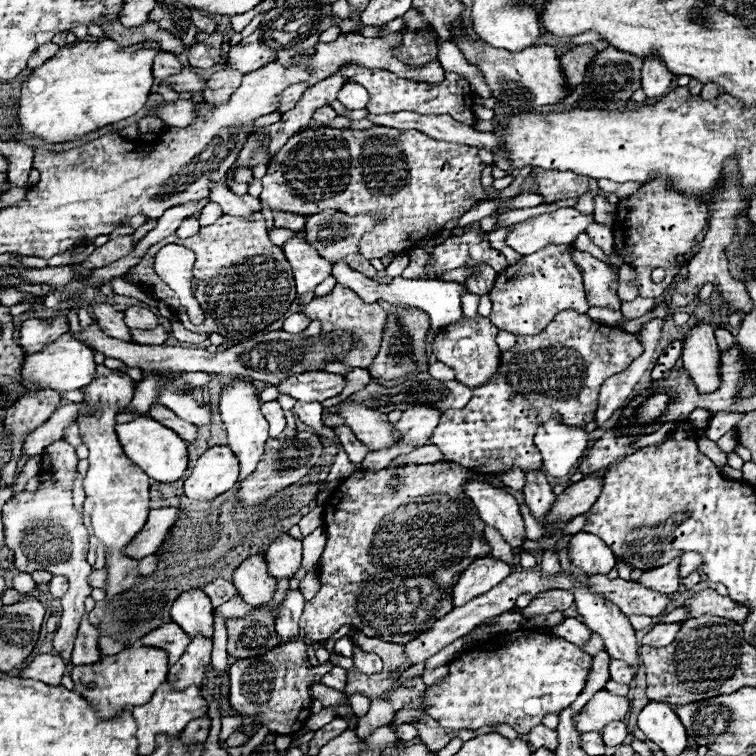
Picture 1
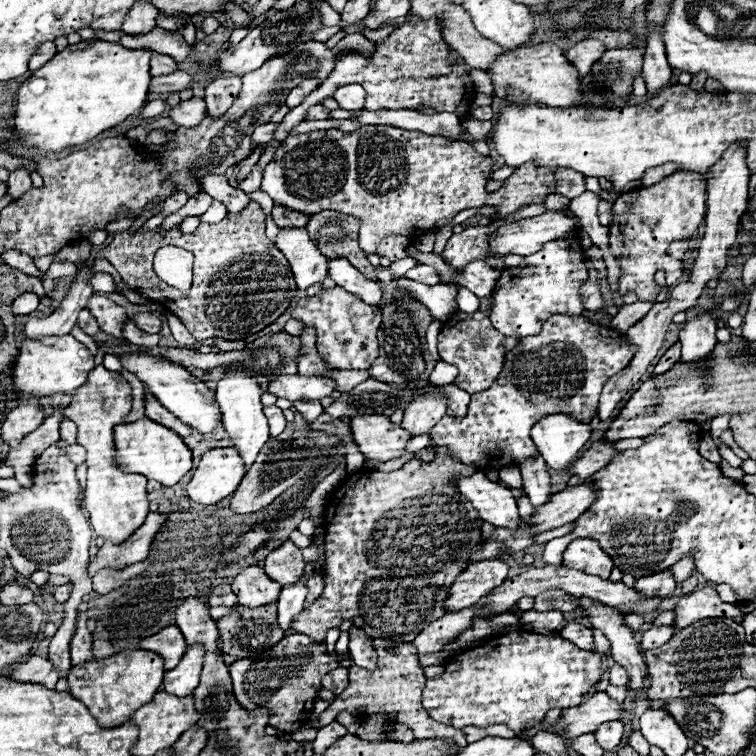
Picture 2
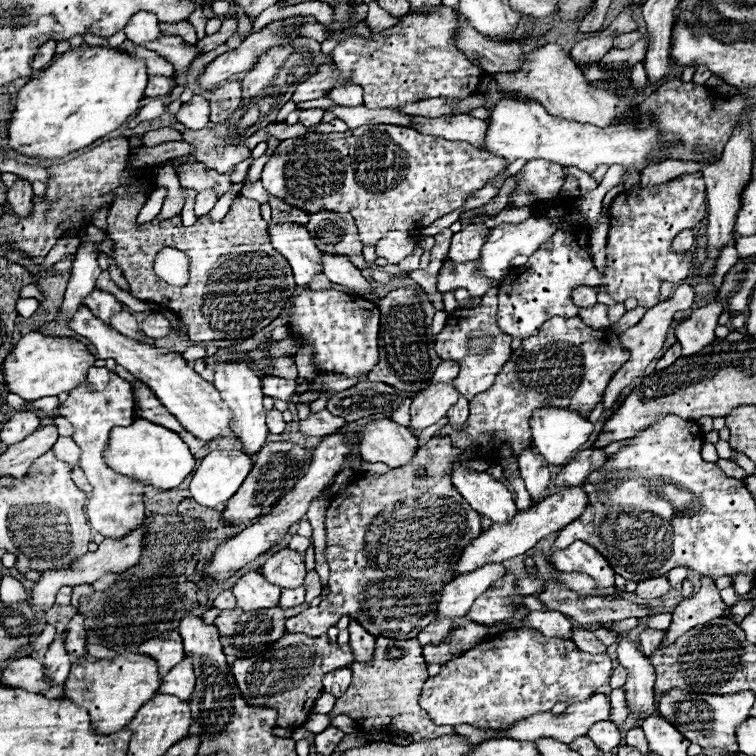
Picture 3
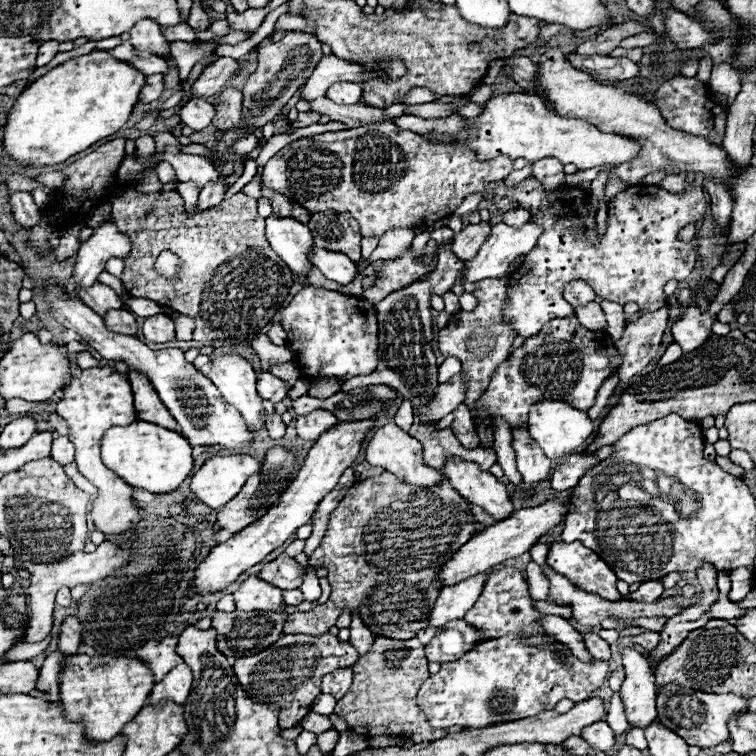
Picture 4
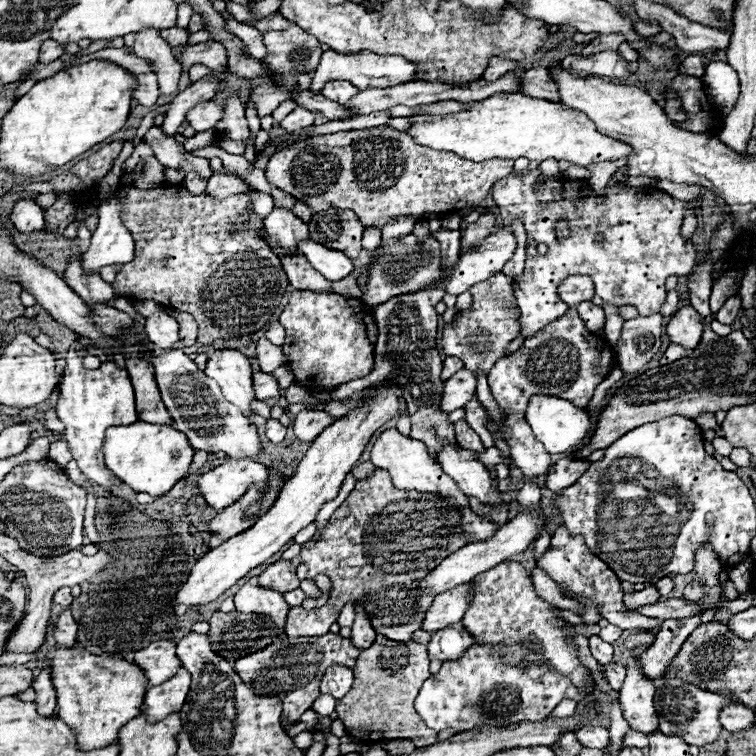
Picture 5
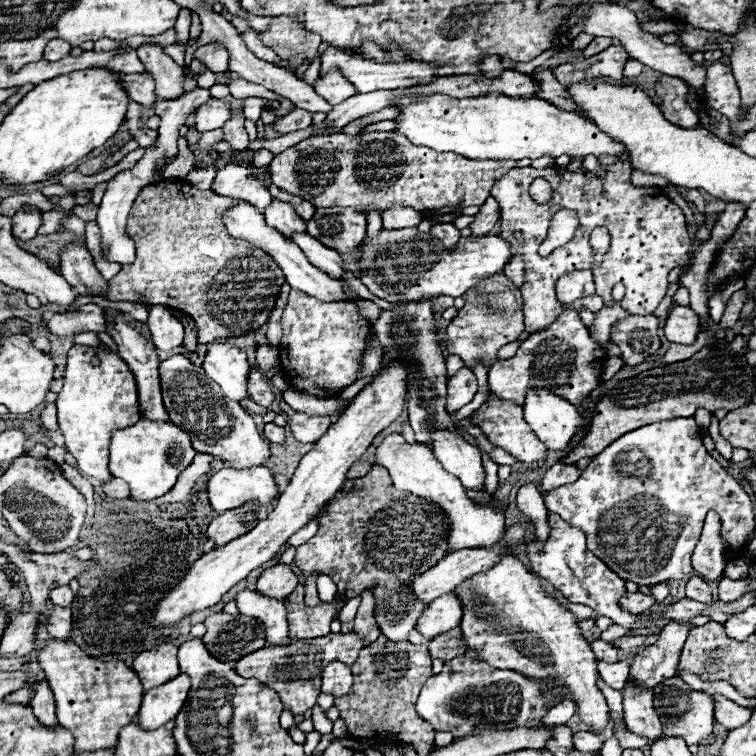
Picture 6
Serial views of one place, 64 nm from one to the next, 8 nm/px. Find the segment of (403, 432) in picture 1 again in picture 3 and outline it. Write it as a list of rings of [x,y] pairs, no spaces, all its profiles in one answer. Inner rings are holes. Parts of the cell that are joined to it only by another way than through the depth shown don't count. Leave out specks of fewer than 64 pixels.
[[[432,384],[432,388],[426,388],[424,392],[418,392],[412,398],[410,406],[410,428],[412,430],[424,430],[432,424],[436,424],[442,416],[448,414],[452,404],[458,400],[458,390],[454,384]]]

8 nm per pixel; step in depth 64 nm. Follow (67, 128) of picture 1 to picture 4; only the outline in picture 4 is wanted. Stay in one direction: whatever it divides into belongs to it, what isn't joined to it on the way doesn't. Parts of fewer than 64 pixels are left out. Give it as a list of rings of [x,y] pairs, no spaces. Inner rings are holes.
[[[94,50],[86,56],[72,58],[48,74],[40,76],[34,84],[30,84],[12,106],[6,126],[4,126],[4,152],[10,160],[22,164],[24,168],[42,168],[62,164],[66,158],[90,148],[98,140],[116,134],[126,126],[132,108],[138,102],[140,88],[144,86],[144,74],[128,68],[128,64],[120,64],[120,60],[112,60],[104,50]]]

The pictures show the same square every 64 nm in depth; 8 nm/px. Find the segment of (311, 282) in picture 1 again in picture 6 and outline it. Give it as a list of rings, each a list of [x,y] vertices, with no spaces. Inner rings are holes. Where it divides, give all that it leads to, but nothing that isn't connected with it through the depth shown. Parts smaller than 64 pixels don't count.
[[[272,198],[270,206],[264,210],[264,218],[270,226],[284,232],[284,236],[288,236],[288,238],[292,232],[304,232],[306,230],[304,220],[300,220],[296,210],[288,202],[282,202],[278,198]]]

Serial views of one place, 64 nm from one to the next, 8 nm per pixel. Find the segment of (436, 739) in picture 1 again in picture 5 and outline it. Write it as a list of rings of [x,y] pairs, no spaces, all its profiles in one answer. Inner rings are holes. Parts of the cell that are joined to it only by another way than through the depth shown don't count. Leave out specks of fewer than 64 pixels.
[[[378,636],[376,642],[362,650],[356,666],[352,668],[354,682],[352,690],[338,700],[336,712],[344,722],[348,734],[364,740],[412,740],[416,748],[426,748],[436,742],[436,732],[424,724],[414,710],[414,698],[430,676],[430,658],[424,644],[408,642],[396,644],[386,636]],[[396,668],[396,670],[388,670]]]

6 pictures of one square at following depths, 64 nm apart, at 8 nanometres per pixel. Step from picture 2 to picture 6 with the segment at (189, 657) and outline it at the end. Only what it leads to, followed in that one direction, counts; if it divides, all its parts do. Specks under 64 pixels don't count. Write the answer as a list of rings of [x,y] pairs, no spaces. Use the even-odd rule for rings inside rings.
[[[180,674],[174,680],[146,690],[142,696],[142,706],[138,710],[136,722],[146,730],[158,730],[168,720],[174,720],[180,712],[190,690],[188,676]]]

